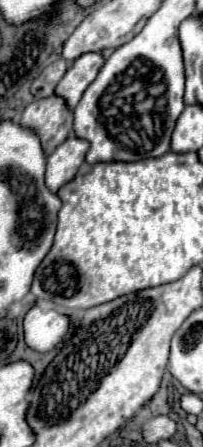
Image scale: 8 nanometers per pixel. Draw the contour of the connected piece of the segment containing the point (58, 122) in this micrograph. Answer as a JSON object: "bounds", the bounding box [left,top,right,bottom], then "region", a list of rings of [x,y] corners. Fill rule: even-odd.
{"bounds":[19,97,73,155],"region":[[[45,97],[25,107],[19,125],[29,127],[39,135],[45,155],[51,155],[73,129],[73,111],[67,109],[61,97]]]}

